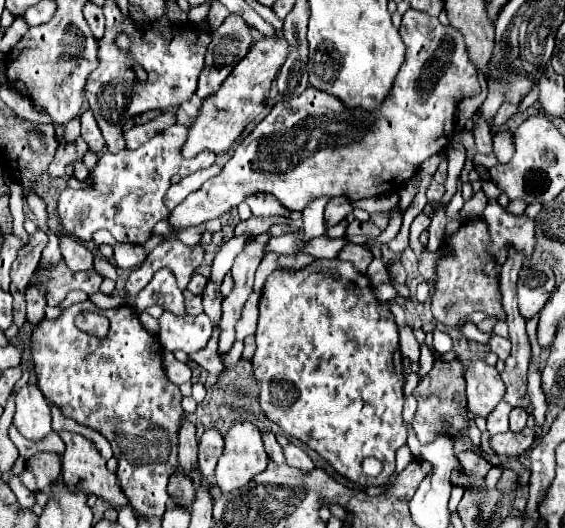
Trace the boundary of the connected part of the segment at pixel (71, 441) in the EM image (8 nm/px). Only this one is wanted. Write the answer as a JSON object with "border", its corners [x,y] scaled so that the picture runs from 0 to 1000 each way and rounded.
{"border":[[[104,818],[104,826],[115,837],[115,856],[112,856],[112,886],[108,886],[108,902],[115,909],[115,917],[122,924],[147,924],[147,932],[165,932],[175,943],[189,947],[200,962],[211,962],[218,955],[225,955],[225,943],[214,936],[207,902],[196,898],[186,883],[186,867],[175,860],[175,852],[168,848],[168,841],[161,833],[154,833],[147,822],[122,822],[122,818]]]}

